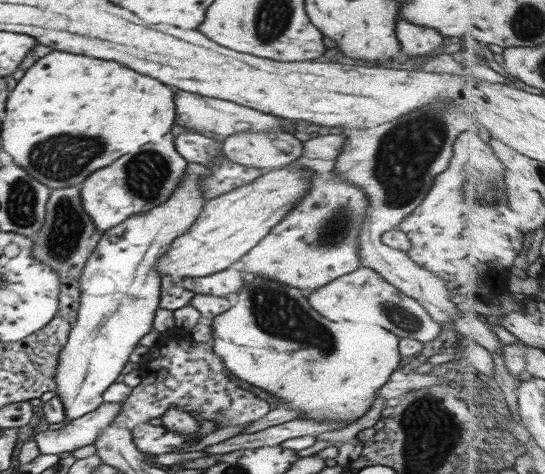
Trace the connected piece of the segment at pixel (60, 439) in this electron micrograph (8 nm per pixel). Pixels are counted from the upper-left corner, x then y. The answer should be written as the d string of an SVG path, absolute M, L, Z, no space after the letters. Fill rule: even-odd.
M104 401L98 408L72 420L62 429L50 430L44 426L32 439L38 443L41 454L72 453L77 448L94 444L98 433L121 412L123 403Z

